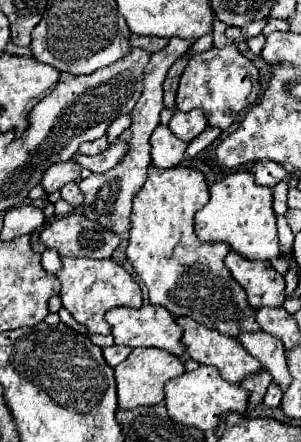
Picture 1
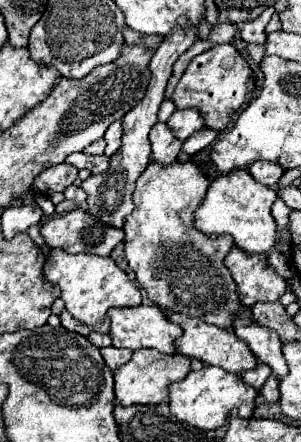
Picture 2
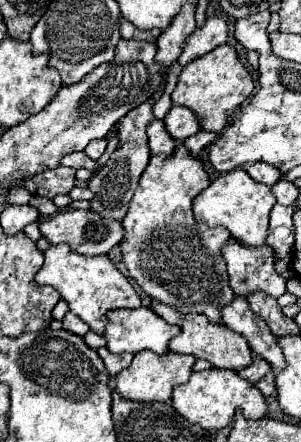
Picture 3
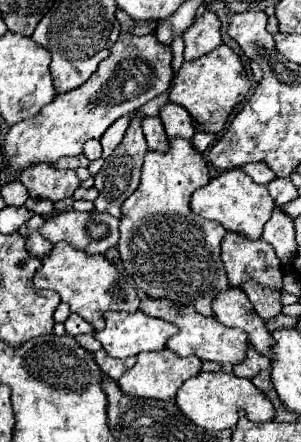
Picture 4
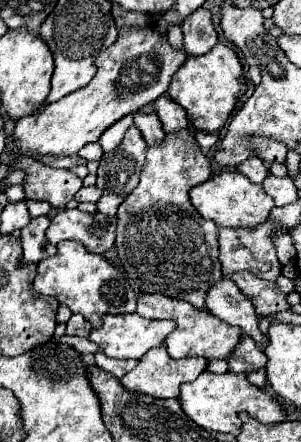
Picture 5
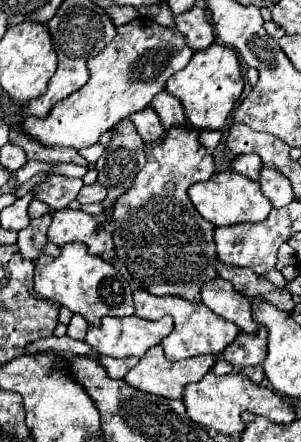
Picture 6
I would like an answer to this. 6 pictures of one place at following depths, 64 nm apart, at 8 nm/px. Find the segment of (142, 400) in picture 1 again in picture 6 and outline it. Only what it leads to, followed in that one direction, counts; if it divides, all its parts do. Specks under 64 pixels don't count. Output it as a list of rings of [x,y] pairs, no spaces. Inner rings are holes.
[[[156,346],[156,348],[150,348],[142,358],[140,362],[126,374],[126,382],[138,390],[144,390],[144,392],[150,392],[150,394],[156,394],[156,396],[164,396],[164,398],[180,398],[184,396],[184,386],[186,384],[192,384],[192,382],[198,382],[202,380],[214,366],[216,362],[216,356],[214,354],[204,354],[204,356],[196,356],[196,358],[188,358],[188,360],[178,360],[178,362],[170,362],[164,352],[162,352],[162,346]]]

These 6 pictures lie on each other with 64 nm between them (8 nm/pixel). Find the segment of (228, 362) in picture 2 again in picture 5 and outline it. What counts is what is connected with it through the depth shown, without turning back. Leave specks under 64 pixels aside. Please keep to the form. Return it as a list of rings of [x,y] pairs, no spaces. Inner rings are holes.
[[[160,294],[138,296],[136,314],[144,316],[144,318],[170,318],[176,322],[176,330],[168,336],[168,340],[164,340],[168,354],[174,358],[204,356],[208,360],[216,360],[216,358],[226,360],[242,336],[240,328],[224,324],[222,320],[216,320],[208,310],[200,312],[198,308],[192,308],[192,304],[188,304],[184,300],[172,300],[168,296],[160,296]]]

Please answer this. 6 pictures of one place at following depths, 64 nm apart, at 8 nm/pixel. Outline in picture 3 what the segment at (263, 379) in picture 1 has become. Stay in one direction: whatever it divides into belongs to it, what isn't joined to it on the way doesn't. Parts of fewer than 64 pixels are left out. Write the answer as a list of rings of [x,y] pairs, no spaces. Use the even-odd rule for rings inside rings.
[[[254,356],[254,358],[252,358],[252,364],[250,364],[248,368],[240,368],[236,374],[238,374],[240,378],[256,384],[268,370],[270,370],[270,364],[268,364],[266,360],[262,360],[262,358]]]

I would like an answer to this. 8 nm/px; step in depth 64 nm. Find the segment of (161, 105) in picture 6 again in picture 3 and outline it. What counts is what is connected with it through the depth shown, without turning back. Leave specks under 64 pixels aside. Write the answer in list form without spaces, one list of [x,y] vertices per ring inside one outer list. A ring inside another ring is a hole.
[[[172,106],[170,112],[164,116],[164,124],[166,124],[168,134],[178,142],[186,140],[188,136],[192,136],[200,130],[200,124],[198,124],[194,112],[184,106]]]

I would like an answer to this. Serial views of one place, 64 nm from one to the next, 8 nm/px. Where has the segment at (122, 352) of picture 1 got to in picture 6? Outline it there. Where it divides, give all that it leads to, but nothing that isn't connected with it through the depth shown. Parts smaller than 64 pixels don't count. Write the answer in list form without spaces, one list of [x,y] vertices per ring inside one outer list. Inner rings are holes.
[[[98,356],[98,360],[102,362],[102,366],[106,368],[106,372],[112,378],[124,378],[126,372],[136,366],[138,358],[122,358],[122,360],[114,360],[114,358],[106,358],[106,356]]]

